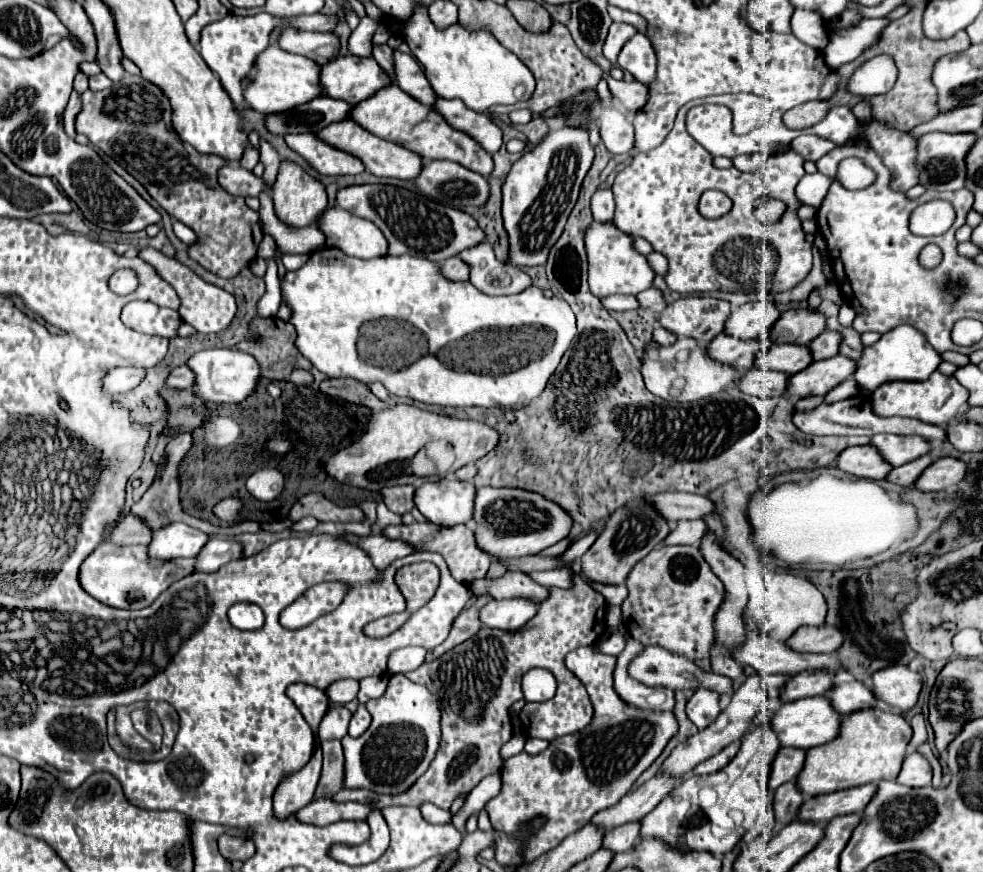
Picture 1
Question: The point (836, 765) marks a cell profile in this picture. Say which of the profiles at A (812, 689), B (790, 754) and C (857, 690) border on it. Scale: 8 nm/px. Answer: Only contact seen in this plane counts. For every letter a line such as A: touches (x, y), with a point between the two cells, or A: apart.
A: apart
B: touches (802, 766)
C: touches (862, 709)

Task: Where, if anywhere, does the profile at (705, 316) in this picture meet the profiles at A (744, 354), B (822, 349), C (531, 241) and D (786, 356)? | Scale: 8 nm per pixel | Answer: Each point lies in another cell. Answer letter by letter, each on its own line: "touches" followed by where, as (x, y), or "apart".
A: touches (715, 337)
B: apart
C: apart
D: apart

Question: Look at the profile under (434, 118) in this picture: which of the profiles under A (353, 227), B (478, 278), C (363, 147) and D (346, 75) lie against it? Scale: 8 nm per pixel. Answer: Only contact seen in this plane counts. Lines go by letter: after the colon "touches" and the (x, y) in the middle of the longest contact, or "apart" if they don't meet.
A: apart
B: apart
C: touches (387, 139)
D: touches (373, 95)

